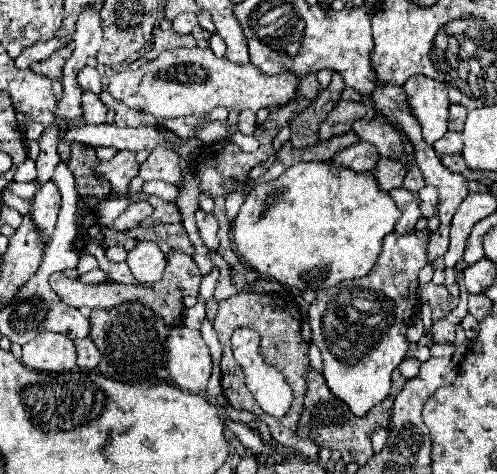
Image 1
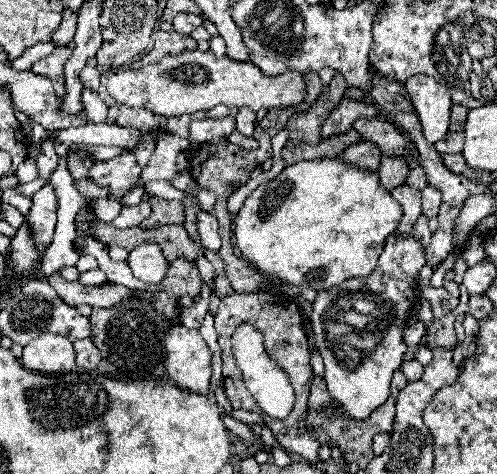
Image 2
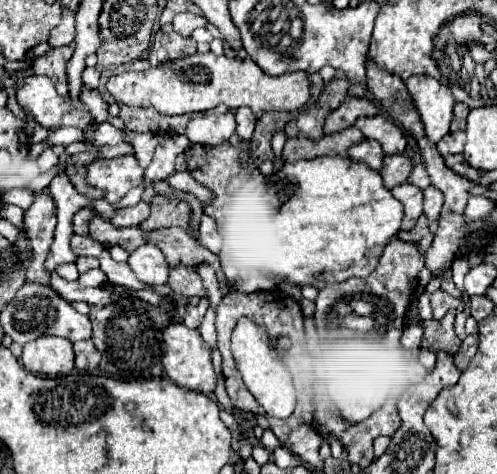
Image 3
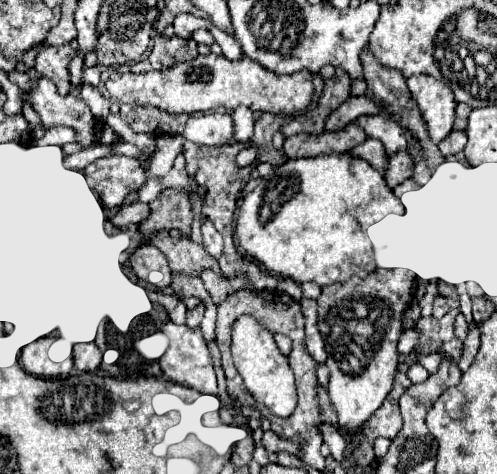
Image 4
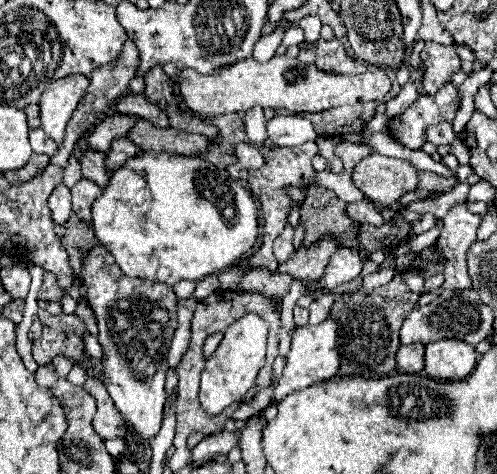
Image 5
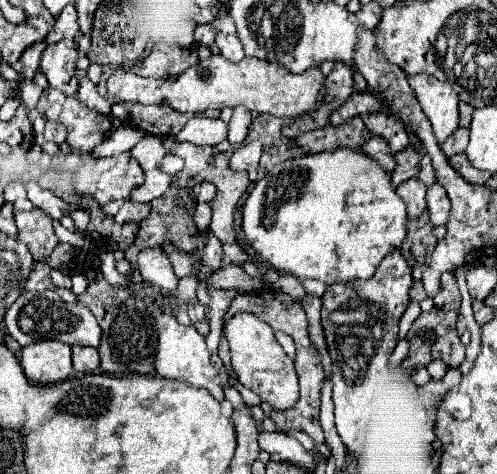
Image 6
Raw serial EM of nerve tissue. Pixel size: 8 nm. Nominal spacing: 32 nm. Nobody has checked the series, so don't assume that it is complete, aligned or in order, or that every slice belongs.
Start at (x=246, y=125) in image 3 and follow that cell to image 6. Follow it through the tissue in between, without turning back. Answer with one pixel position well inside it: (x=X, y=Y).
(x=238, y=130)

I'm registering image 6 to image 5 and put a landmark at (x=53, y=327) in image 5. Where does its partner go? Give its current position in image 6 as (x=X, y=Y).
(x=443, y=327)

